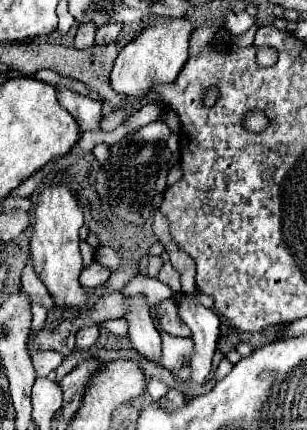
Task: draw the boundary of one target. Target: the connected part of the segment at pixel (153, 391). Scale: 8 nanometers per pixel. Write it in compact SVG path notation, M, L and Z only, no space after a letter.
M150 377L148 379L148 385L146 385L146 391L150 393L150 397L164 397L168 393L168 385L156 377Z

